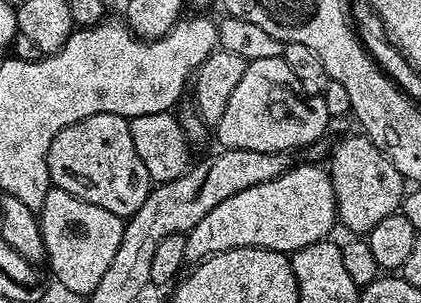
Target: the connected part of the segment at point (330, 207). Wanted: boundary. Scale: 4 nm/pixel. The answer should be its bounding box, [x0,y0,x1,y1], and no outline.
[184,165,338,264]

